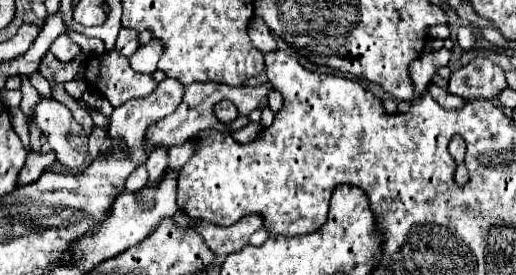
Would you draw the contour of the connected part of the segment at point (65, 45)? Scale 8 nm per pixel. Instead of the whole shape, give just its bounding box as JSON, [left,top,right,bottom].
[51,34,81,62]

